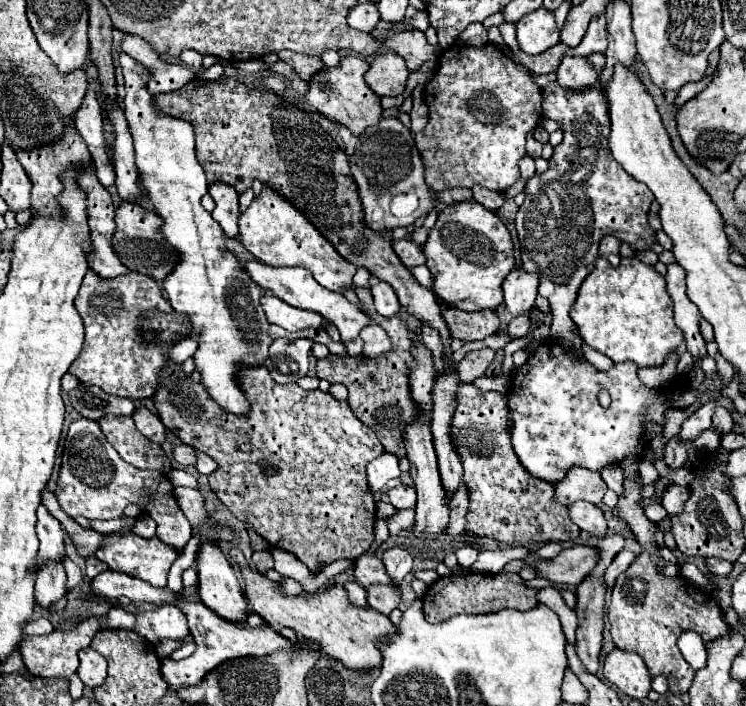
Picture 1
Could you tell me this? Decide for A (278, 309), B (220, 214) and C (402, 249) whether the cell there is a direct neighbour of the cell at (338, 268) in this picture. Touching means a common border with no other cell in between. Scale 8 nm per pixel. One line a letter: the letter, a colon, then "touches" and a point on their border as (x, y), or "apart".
A: apart
B: touches (237, 225)
C: apart

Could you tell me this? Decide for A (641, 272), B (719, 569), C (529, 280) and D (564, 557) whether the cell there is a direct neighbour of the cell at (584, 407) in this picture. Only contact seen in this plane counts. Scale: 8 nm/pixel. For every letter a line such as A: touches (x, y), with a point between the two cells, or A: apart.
A: touches (627, 361)
B: apart
C: apart
D: apart

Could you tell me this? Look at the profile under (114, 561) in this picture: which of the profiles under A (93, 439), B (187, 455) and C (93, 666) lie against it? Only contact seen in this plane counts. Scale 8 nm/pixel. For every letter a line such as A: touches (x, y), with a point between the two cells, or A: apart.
A: touches (167, 544)
B: apart
C: apart

